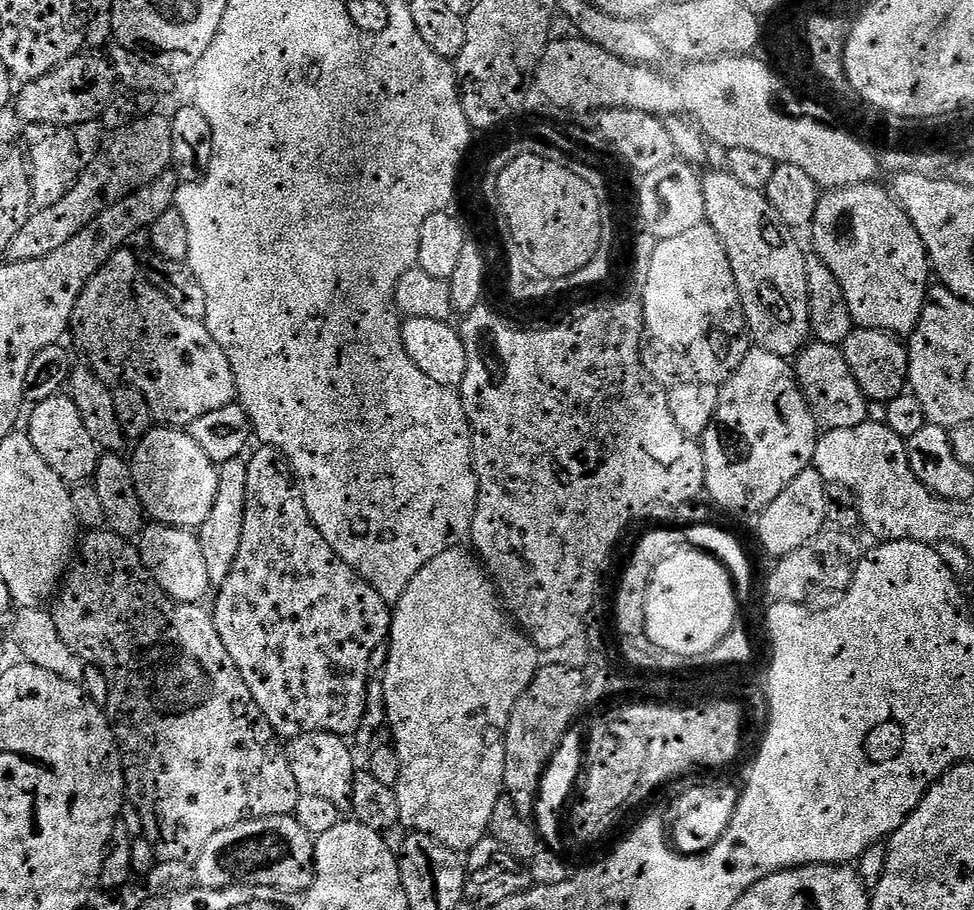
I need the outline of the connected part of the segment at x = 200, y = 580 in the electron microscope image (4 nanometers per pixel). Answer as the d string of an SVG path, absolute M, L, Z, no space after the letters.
M152 522L143 529L140 538L140 561L160 589L183 604L200 604L214 581L206 566L206 556L202 554L199 535L188 526Z

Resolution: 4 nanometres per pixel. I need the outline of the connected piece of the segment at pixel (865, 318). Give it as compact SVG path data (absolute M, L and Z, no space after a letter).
M880 182L843 184L840 188L827 189L819 197L810 223L811 251L826 262L826 266L830 266L830 274L838 278L838 286L842 286L842 294L846 294L846 306L850 306L853 325L881 328L893 334L908 334L919 322L924 301L928 299L930 261L907 209L893 193L892 196Z

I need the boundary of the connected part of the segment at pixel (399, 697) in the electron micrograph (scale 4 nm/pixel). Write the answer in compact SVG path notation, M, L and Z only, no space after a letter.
M453 546L445 548L442 554L438 554L430 562L421 564L418 574L414 574L414 578L411 582L404 587L404 592L400 596L395 597L394 607L392 608L392 626L388 634L386 641L386 649L388 648L388 661L384 664L384 708L388 711L388 724L392 727L392 739L391 743L394 745L394 749L397 756L397 762L400 764L400 773L397 776L397 782L394 785L395 801L396 801L396 814L399 823L404 823L406 827L412 828L413 833L419 834L421 837L429 838L433 836L438 843L444 848L449 848L452 852L461 852L461 854L467 854L472 851L473 848L477 848L484 839L489 835L488 827L490 826L490 818L494 814L494 806L498 802L498 798L505 791L504 786L504 731L508 725L508 719L510 714L514 710L514 706L518 702L520 695L528 689L530 682L535 678L537 670L542 666L541 649L537 648L523 632L520 631L519 627L510 619L509 613L502 607L501 601L498 599L498 593L485 569L482 567L479 559L467 547L464 546Z

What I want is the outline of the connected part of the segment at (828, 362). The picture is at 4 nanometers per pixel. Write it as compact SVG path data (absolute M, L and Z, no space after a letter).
M809 343L808 347L795 359L794 371L812 416L821 429L850 430L850 426L869 423L870 401L858 386L843 351L837 345Z

